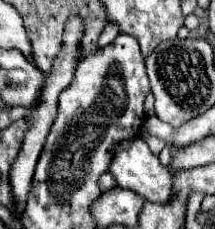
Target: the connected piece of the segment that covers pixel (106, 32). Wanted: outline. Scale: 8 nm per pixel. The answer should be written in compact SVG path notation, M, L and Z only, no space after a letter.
M108 23L104 30L102 30L102 34L100 34L100 38L98 38L98 46L100 48L104 48L104 46L112 43L115 38L119 34L119 27L116 24Z

